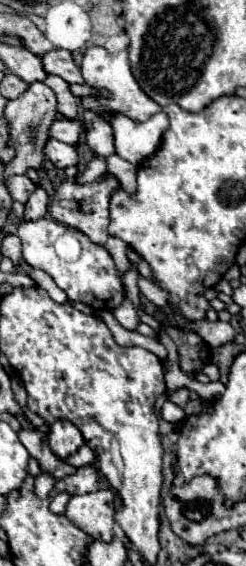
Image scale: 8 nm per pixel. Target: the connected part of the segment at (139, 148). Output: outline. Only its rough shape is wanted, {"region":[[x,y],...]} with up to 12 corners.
{"region":[[108,117],[116,155],[138,165],[158,149],[169,118]]}

